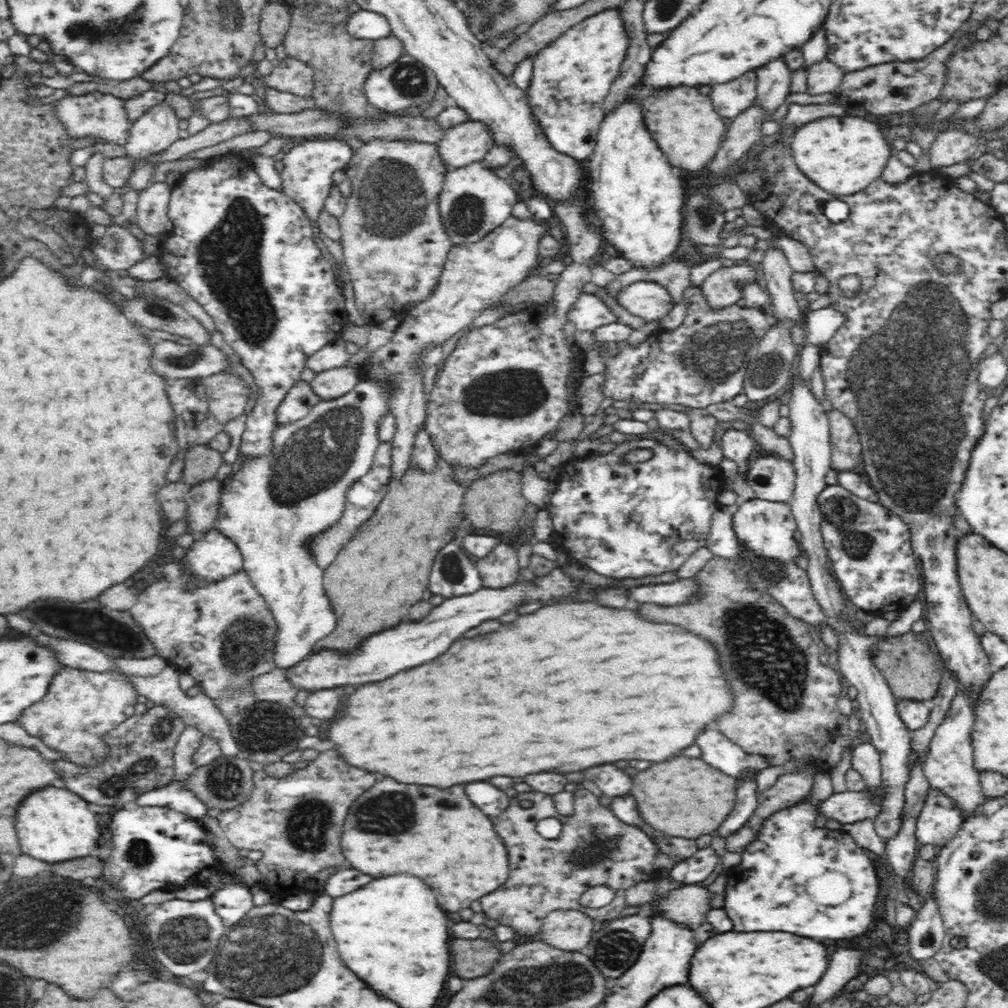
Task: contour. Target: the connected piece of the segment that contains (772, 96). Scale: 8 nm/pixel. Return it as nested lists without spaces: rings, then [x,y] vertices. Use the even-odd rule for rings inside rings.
[[[785,56],[760,64],[755,70],[754,96],[763,106],[774,110],[791,94],[792,69]]]

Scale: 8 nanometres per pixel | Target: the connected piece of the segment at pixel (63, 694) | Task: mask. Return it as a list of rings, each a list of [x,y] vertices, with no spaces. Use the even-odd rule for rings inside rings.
[[[66,668],[66,672],[54,680],[50,696],[30,708],[30,712],[22,716],[20,724],[30,736],[40,738],[48,748],[68,752],[66,759],[90,764],[103,752],[102,733],[112,731],[135,714],[136,697],[136,691],[130,689],[130,683],[124,677]]]

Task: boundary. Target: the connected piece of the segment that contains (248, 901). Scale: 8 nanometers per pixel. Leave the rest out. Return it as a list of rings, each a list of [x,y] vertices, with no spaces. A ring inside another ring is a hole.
[[[226,887],[214,896],[218,916],[221,916],[226,928],[233,928],[242,920],[242,917],[252,910],[252,894],[246,887]]]

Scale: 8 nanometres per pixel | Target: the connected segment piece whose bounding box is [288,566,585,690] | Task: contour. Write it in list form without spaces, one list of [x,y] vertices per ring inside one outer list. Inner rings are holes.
[[[554,566],[550,572],[536,575],[530,582],[508,584],[504,588],[479,588],[470,595],[456,596],[445,599],[444,604],[434,608],[424,620],[414,624],[400,624],[394,632],[382,632],[382,636],[374,636],[374,640],[366,640],[366,648],[346,664],[346,660],[338,660],[338,656],[330,656],[330,652],[322,652],[322,656],[314,656],[314,660],[304,660],[294,668],[289,669],[290,678],[296,686],[302,688],[336,688],[344,684],[366,684],[384,680],[400,670],[408,670],[420,664],[426,664],[440,654],[444,654],[454,640],[458,640],[466,630],[476,628],[482,622],[498,620],[504,614],[514,612],[520,606],[528,604],[558,604],[570,598],[582,598],[582,580],[584,577],[572,576],[563,567]]]

